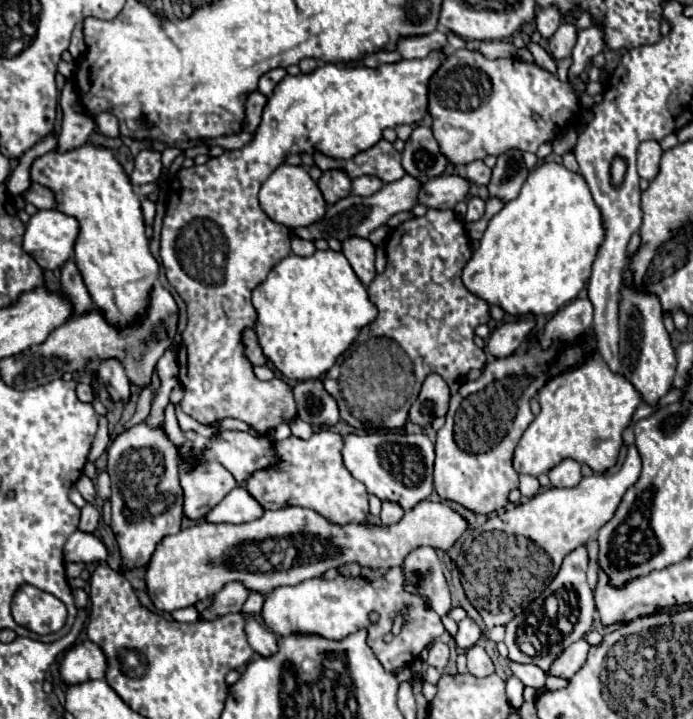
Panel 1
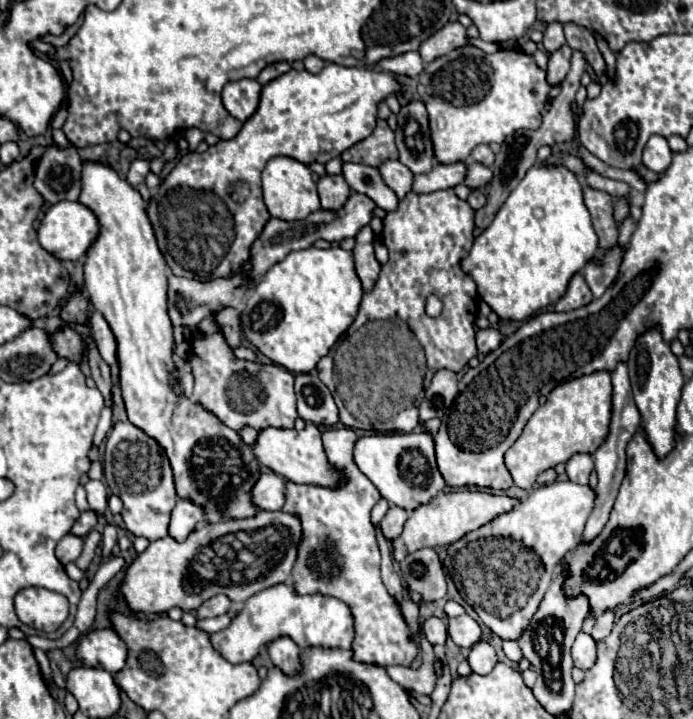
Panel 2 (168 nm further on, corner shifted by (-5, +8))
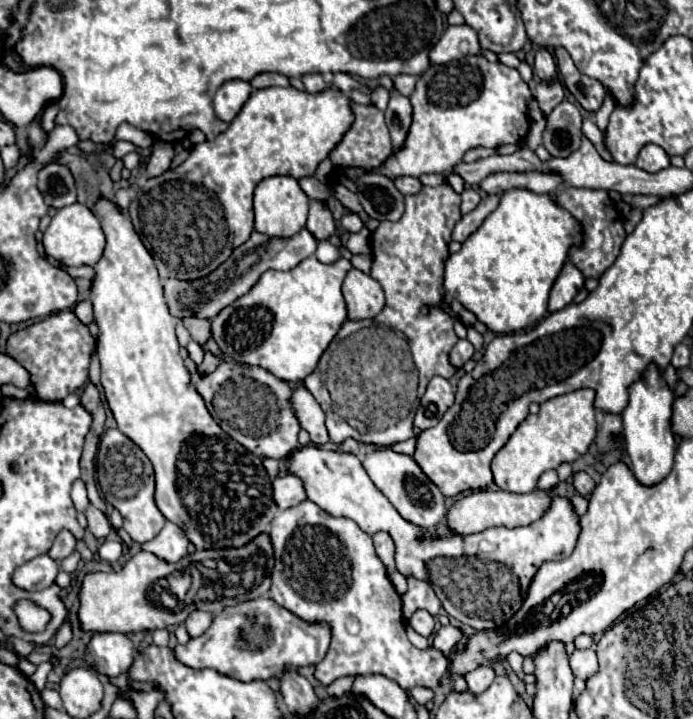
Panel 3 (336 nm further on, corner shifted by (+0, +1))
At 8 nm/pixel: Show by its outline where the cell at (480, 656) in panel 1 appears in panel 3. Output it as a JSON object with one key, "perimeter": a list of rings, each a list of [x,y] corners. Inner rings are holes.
{"perimeter":[[[480,666],[480,668],[472,670],[472,672],[468,672],[464,678],[468,682],[468,692],[482,694],[494,682],[496,674],[494,674],[492,666]]]}

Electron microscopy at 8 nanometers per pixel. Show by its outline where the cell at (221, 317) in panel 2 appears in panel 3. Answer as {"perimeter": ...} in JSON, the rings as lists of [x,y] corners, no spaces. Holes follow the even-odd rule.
{"perimeter":[[[182,318],[182,324],[184,324],[186,330],[190,332],[192,340],[196,340],[198,344],[204,344],[204,342],[210,338],[210,322],[208,322],[208,320]]]}

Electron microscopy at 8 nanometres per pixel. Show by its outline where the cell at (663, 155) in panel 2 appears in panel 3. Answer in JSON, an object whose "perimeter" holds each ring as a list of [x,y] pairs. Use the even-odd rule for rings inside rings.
{"perimeter":[[[646,144],[636,158],[636,166],[646,172],[660,172],[670,166],[670,156],[660,146]]]}

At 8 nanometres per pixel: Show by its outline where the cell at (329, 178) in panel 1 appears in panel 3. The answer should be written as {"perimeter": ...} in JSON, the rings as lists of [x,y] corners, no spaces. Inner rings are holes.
{"perimeter":[[[310,200],[310,214],[308,214],[308,224],[306,230],[318,240],[328,240],[334,232],[336,232],[336,222],[330,214],[330,210],[318,202],[318,200]]]}

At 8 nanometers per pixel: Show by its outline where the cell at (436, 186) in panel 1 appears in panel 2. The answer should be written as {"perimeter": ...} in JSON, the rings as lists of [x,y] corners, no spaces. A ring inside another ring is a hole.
{"perimeter":[[[473,159],[471,161],[467,161],[467,167],[469,167],[469,171],[467,171],[467,175],[465,175],[465,187],[469,187],[469,189],[481,189],[481,187],[485,187],[489,181],[491,181],[491,177],[493,177],[493,173],[491,173],[491,169],[489,167],[485,167],[485,165],[481,165],[481,163],[473,163]]]}

